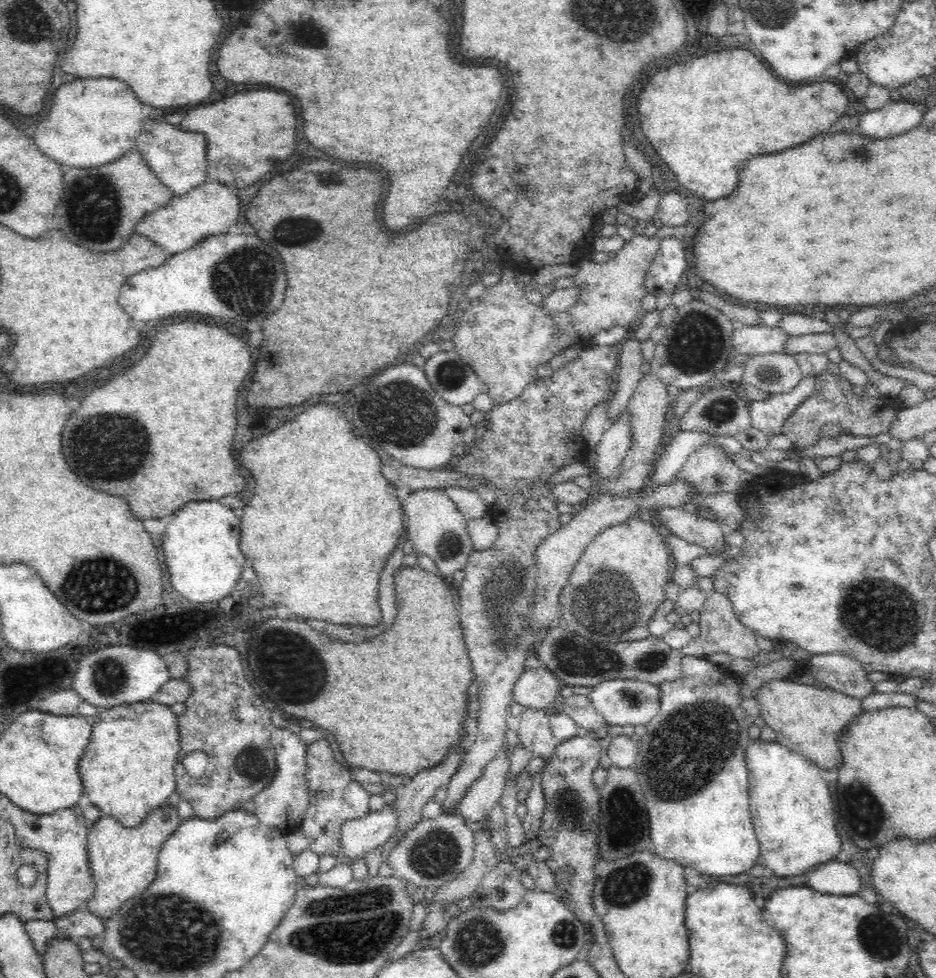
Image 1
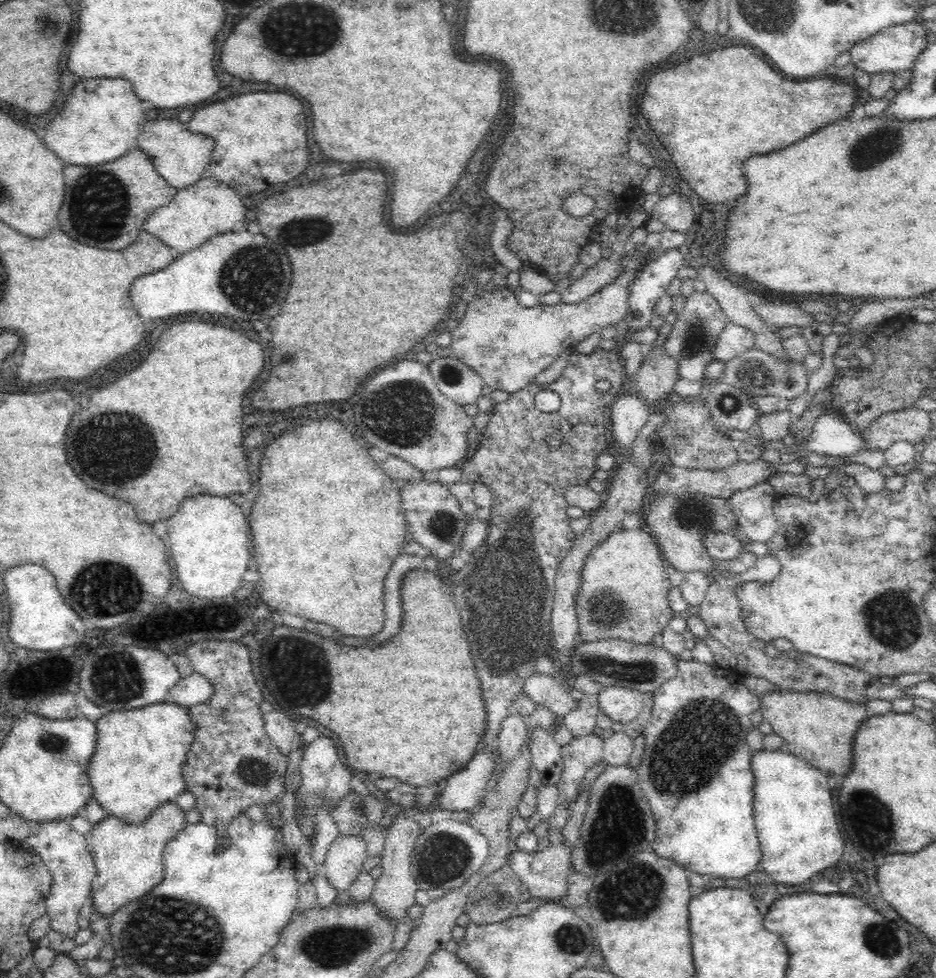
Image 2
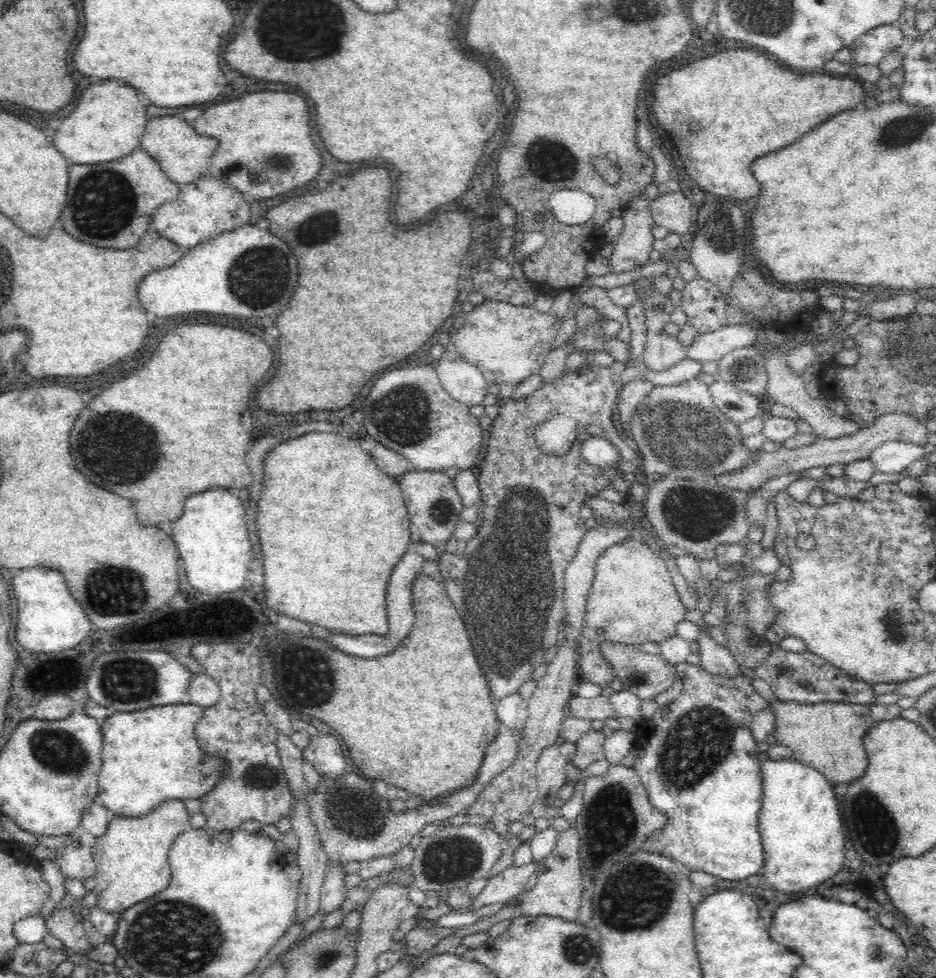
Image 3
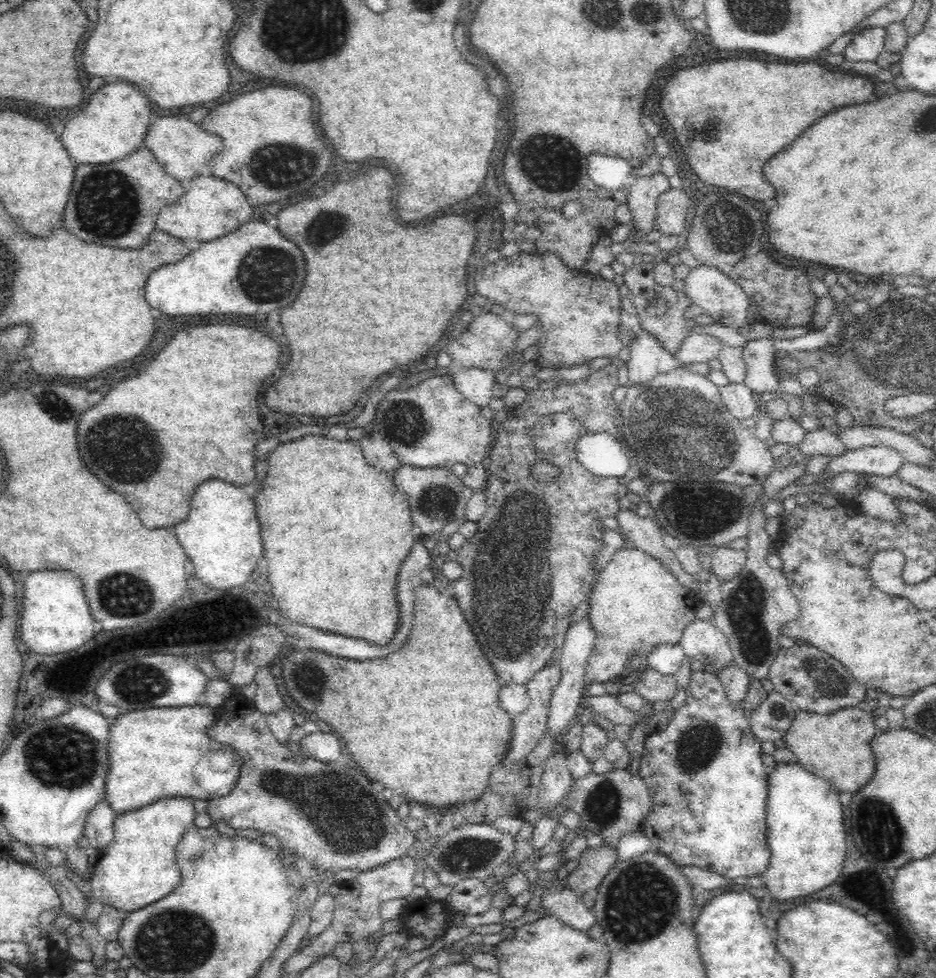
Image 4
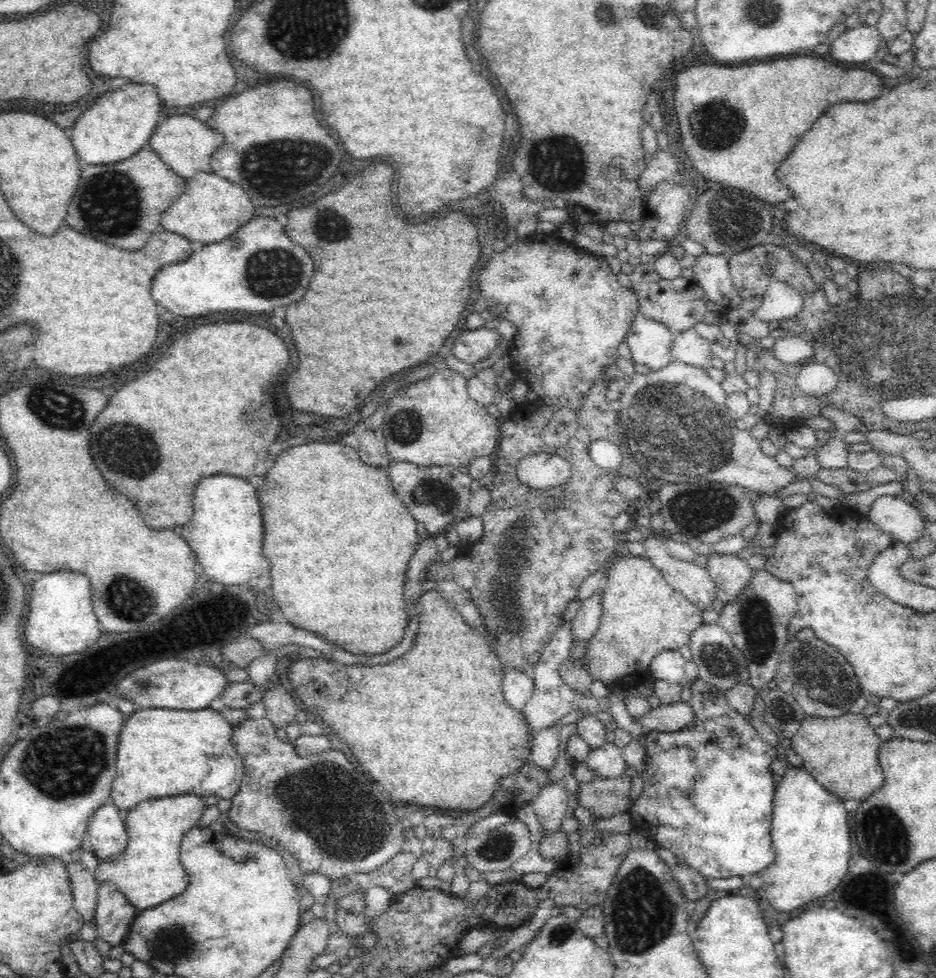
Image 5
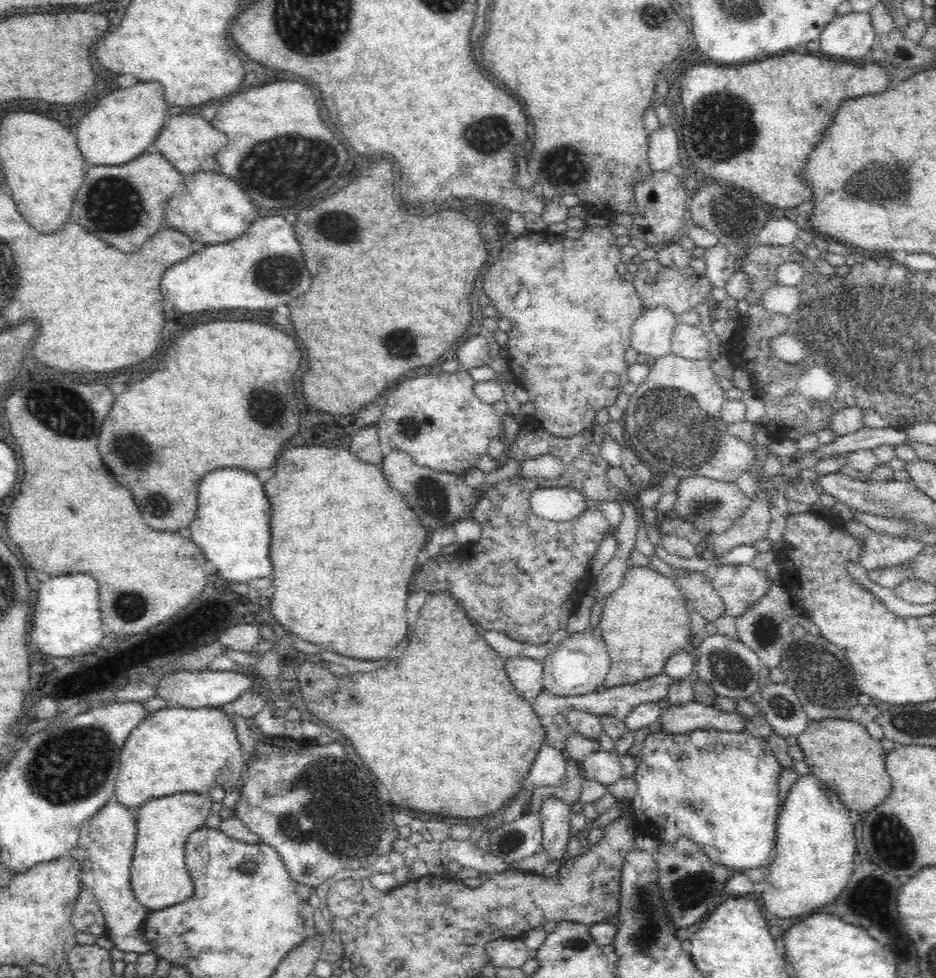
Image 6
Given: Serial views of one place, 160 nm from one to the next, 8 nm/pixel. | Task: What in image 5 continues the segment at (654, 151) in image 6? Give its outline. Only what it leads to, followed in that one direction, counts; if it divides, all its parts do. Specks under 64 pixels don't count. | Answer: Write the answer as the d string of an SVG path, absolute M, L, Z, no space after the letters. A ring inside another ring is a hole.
M658 150L647 160L644 172L636 180L643 206L648 202L654 187L664 181L672 181L676 172L676 160L671 152Z

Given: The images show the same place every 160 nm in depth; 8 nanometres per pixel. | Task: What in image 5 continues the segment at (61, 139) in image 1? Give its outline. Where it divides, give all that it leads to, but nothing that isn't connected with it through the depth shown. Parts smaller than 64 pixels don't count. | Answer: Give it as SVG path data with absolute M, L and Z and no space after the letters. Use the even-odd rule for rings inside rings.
M126 84L120 90L106 92L72 126L70 138L78 160L86 164L110 164L130 158L142 146L146 146L150 134L158 124L158 110L160 100L156 88L150 84Z

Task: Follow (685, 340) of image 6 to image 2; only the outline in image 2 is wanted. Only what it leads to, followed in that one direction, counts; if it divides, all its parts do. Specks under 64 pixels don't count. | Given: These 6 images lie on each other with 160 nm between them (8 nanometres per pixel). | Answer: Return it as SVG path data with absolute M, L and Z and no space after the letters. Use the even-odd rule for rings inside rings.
M729 322L717 338L717 343L713 348L713 357L727 361L744 351L756 348L755 334L751 330Z

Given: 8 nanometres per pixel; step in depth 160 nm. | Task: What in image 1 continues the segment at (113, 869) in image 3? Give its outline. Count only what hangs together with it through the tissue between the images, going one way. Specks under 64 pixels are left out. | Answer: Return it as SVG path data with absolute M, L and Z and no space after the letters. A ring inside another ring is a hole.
M166 804L153 808L138 826L132 828L126 828L114 817L106 816L101 816L96 822L90 824L86 836L88 864L97 888L93 896L87 901L85 908L102 920L112 918L130 898L144 892L156 876L157 856L161 844L176 830L177 826L180 826L182 821L178 816L176 807Z

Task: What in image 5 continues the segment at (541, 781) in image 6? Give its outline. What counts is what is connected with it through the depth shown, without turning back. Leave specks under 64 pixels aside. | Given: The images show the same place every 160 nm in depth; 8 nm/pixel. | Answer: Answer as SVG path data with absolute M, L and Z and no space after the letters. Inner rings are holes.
M556 722L532 736L530 740L533 762L544 770L549 771L558 756L558 742L560 742L558 729L560 727L561 724Z

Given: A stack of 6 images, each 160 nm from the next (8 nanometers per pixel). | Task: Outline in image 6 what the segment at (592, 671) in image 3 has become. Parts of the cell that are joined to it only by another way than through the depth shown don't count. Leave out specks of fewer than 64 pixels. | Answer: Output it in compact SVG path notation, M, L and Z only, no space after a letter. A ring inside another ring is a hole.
M632 566L624 572L622 584L604 600L598 627L610 657L610 668L603 688L634 684L662 673L662 666L670 655L685 650L687 642L694 636L688 603L679 594L673 579L654 571L650 566Z

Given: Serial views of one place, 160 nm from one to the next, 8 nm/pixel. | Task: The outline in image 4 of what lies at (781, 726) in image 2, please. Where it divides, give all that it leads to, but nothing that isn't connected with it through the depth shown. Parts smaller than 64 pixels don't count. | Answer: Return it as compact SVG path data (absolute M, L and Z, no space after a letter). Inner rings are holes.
M856 706L840 708L828 714L798 710L782 740L796 755L796 762L808 772L825 779L839 792L858 792L874 774L876 761L869 742L877 729L873 713Z

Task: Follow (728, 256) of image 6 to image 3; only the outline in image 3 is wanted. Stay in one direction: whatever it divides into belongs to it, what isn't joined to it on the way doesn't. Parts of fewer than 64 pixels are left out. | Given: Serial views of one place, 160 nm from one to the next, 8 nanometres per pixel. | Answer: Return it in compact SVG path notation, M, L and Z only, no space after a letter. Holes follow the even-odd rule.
M700 277L687 282L681 291L681 309L686 315L686 324L696 328L698 334L714 332L728 325L727 300L712 281Z

